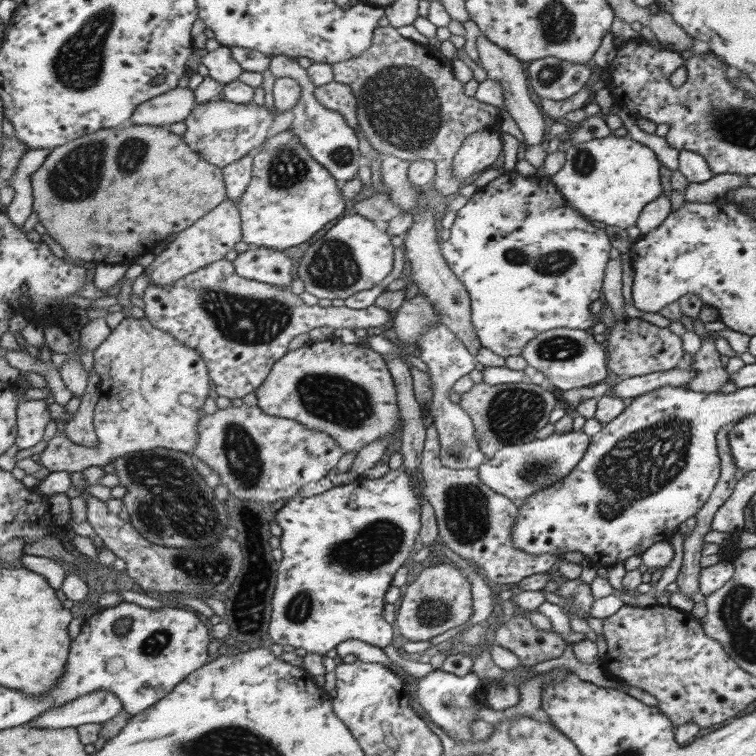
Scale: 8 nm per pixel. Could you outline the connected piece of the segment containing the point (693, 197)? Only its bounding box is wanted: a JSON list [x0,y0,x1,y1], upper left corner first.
[684,174,747,203]

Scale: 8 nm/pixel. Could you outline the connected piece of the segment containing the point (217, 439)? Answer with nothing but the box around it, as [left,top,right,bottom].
[196,404,342,504]

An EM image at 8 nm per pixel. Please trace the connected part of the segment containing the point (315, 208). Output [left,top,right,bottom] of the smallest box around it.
[240,129,345,250]

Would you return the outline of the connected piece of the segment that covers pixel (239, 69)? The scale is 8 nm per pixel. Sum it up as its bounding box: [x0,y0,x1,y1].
[202,45,244,85]

